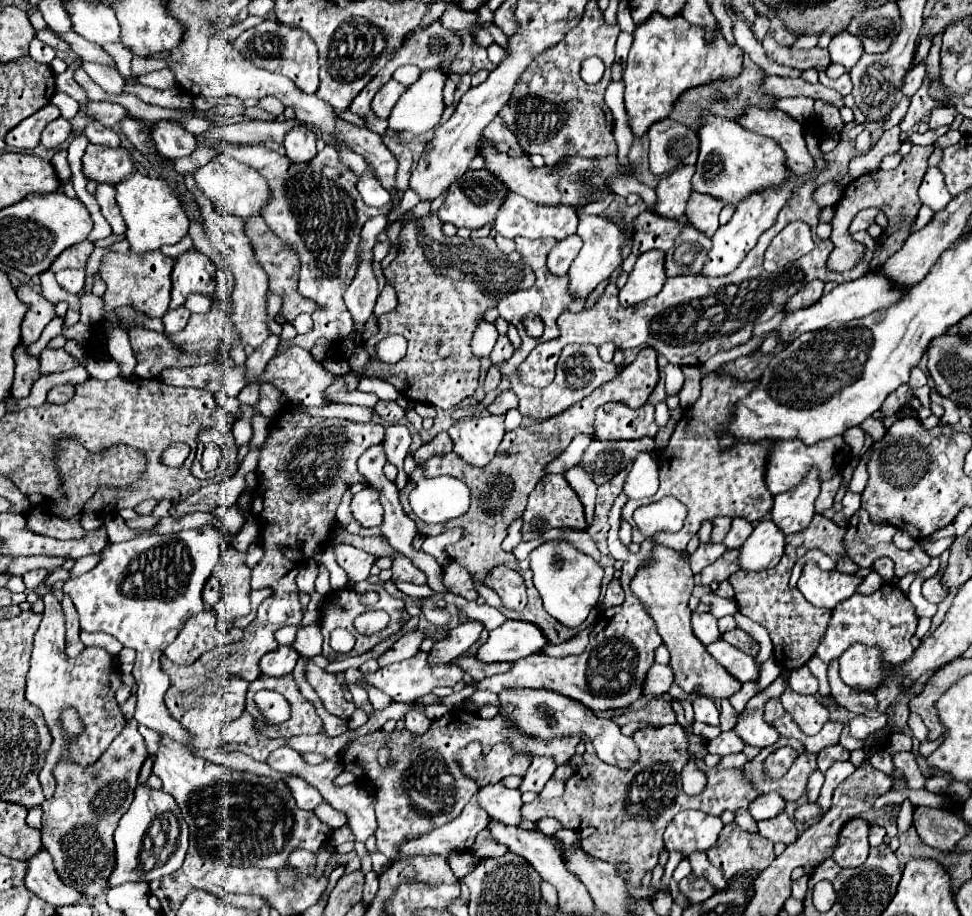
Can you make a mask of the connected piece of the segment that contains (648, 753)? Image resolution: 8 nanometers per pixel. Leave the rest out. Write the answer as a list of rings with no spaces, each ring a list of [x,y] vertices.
[[[679,723],[637,729],[631,737],[639,747],[639,761],[633,767],[623,771],[621,767],[603,763],[595,755],[593,745],[585,741],[585,763],[565,781],[565,793],[557,799],[543,801],[537,797],[531,803],[523,803],[521,815],[527,821],[555,817],[571,830],[593,827],[595,833],[581,841],[581,849],[595,859],[611,863],[615,869],[621,863],[627,865],[627,871],[617,869],[617,875],[621,875],[631,887],[641,887],[643,875],[657,865],[659,851],[663,849],[663,831],[679,811],[699,809],[709,815],[721,815],[725,809],[737,811],[739,807],[749,807],[759,793],[743,781],[741,769],[709,769],[703,759],[699,759],[697,763],[707,775],[707,785],[699,795],[687,795],[681,787],[679,775],[689,761],[689,753],[687,737]]]

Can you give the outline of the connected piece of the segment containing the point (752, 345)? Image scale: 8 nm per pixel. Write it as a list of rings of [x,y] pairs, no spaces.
[[[754,336],[753,338],[751,338],[751,340],[743,345],[734,347],[729,351],[720,351],[719,353],[715,354],[701,366],[701,379],[703,379],[703,377],[705,377],[707,373],[717,370],[722,365],[735,360],[740,356],[748,355],[750,352],[760,346],[763,340],[763,336]]]

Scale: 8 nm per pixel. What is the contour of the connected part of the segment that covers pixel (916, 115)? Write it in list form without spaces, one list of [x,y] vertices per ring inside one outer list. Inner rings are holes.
[[[923,79],[923,85],[913,95],[911,105],[909,105],[909,111],[903,117],[903,121],[901,121],[901,131],[903,133],[907,133],[909,129],[913,129],[913,125],[917,125],[925,115],[929,115],[937,107],[935,99],[931,99],[929,87],[931,87],[931,79]]]

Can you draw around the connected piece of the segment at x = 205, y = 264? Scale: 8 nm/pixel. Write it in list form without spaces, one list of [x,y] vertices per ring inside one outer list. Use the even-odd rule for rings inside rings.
[[[191,247],[187,253],[175,259],[173,267],[173,291],[171,309],[185,303],[189,293],[211,295],[217,287],[217,265],[213,259],[203,255],[199,249]]]

